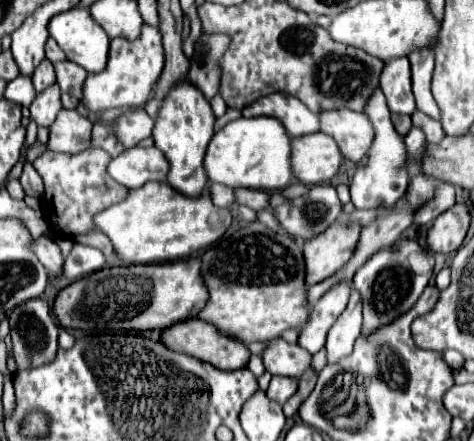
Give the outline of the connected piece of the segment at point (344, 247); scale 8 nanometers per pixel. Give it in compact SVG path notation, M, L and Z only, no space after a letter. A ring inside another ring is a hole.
M334 223L318 237L304 243L304 263L306 263L306 287L312 287L342 269L354 253L360 237L360 225L340 225Z

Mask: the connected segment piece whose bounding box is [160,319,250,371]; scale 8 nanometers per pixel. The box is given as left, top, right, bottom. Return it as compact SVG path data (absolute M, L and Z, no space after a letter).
M186 319L182 323L176 323L176 325L168 327L168 329L164 329L160 333L160 343L164 347L168 347L170 351L196 357L196 359L206 361L206 363L222 369L222 371L236 371L240 367L246 367L246 363L250 359L250 351L248 351L248 347L244 343L228 339L228 337L222 337L222 335L216 335L214 327L204 323L204 321L200 321L200 319Z

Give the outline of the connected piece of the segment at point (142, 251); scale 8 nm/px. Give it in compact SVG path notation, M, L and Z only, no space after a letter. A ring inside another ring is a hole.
M146 183L132 189L122 203L100 211L94 223L110 237L120 263L164 263L212 245L230 227L232 213L212 203L210 189L200 197L186 197L168 183Z

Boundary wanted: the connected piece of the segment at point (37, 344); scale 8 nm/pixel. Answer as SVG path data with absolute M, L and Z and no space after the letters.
M34 299L34 301L18 305L10 313L8 321L10 321L10 337L12 337L12 345L14 345L14 359L16 359L18 371L48 365L54 361L54 357L58 353L58 325L56 325L46 301Z

